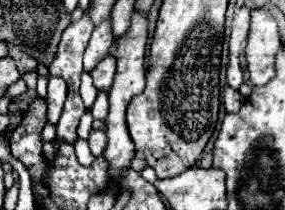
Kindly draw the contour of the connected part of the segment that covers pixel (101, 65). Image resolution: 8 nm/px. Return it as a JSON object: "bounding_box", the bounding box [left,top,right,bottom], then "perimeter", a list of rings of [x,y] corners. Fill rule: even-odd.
{"bounding_box":[90,55,116,93],"perimeter":[[[106,55],[102,61],[96,63],[96,67],[90,71],[92,79],[94,79],[94,87],[98,91],[108,93],[112,87],[112,79],[116,73],[116,59],[112,59],[112,55]]]}

